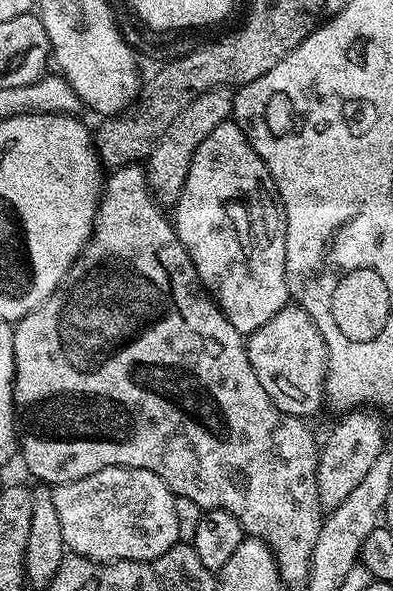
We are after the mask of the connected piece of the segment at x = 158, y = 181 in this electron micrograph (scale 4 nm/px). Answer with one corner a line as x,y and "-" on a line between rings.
219,86
213,90
202,92
192,103
178,115
178,120
166,128
166,133
160,137
158,144
154,144
146,159
146,173
148,183
152,186
152,193
156,201
165,208
175,207
180,199
182,188
186,184
186,176
190,172
190,160
194,152
198,152
198,144
218,128
218,124
232,118
232,100
234,94
229,87

